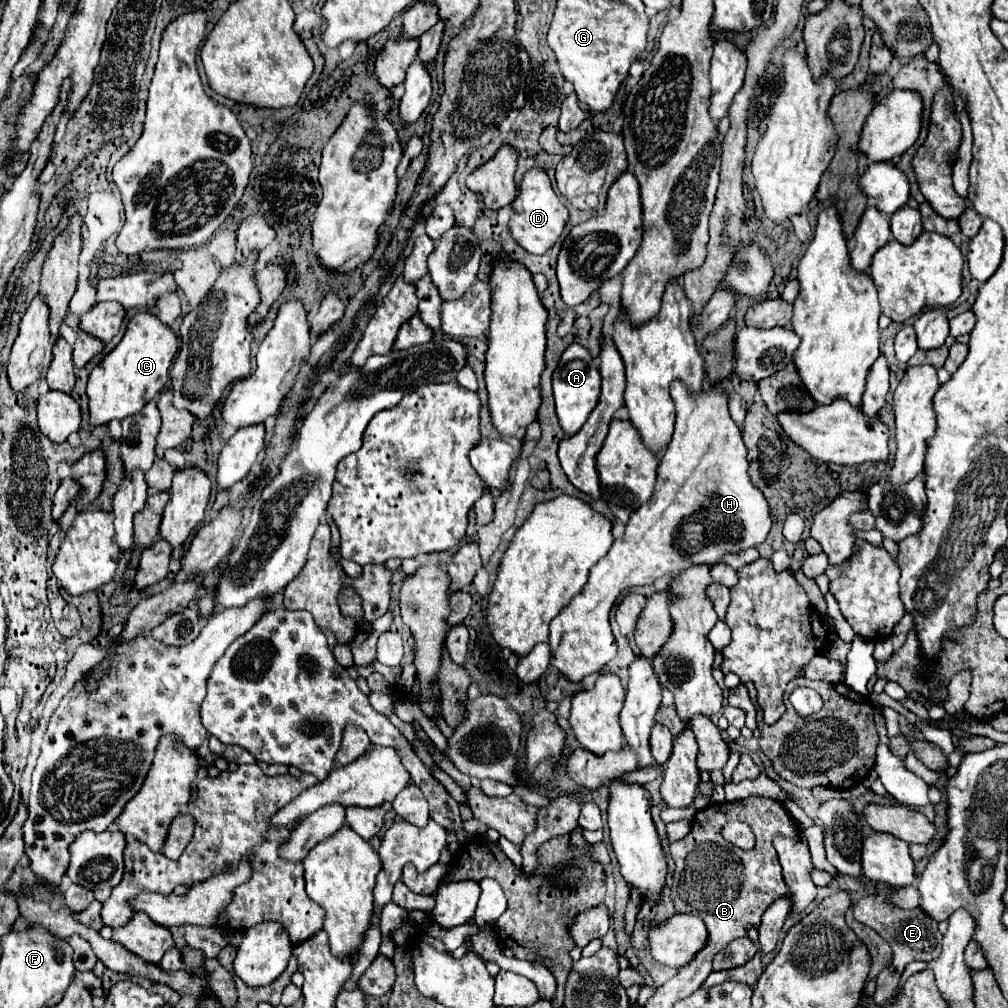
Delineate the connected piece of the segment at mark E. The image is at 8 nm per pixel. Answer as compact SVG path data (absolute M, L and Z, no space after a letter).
M881 884L877 888L877 894L871 894L871 896L865 896L861 898L855 906L853 906L853 912L855 912L855 918L873 928L881 938L885 938L889 942L889 946L893 948L893 966L903 972L905 966L913 960L921 960L921 962L931 962L935 960L939 954L941 954L941 932L937 928L937 922L931 920L927 914L923 914L919 908L913 908L913 910L901 910L901 908L895 908L891 906L887 900L885 900L885 894L891 890L891 886L887 884Z

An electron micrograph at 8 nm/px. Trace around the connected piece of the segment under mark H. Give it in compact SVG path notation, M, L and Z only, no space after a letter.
M673 382L671 384L671 398L675 402L675 410L677 410L677 420L675 420L675 432L673 432L673 440L671 444L667 446L663 458L661 458L661 464L657 468L657 482L655 482L655 492L653 496L649 498L647 504L643 504L641 508L637 508L627 526L625 526L625 534L621 540L615 540L611 550L607 552L605 558L601 558L593 568L591 568L591 574L589 574L589 582L585 584L585 590L577 594L577 598L573 598L549 624L549 648L551 648L551 666L555 666L561 674L565 674L571 682L579 682L583 680L587 674L593 674L593 672L599 672L609 660L615 658L617 654L617 644L615 644L615 638L611 634L611 626L609 626L609 610L611 606L615 604L617 596L631 588L631 586L647 586L647 584L653 584L657 578L661 576L673 576L675 572L681 572L683 568L689 568L693 564L715 564L721 560L723 554L727 552L741 552L741 550L747 550L747 548L753 548L753 546L759 546L765 542L769 530L771 530L771 514L769 514L769 504L765 500L765 496L751 484L749 476L747 476L747 458L745 458L745 444L741 440L741 432L739 428L735 426L735 422L731 420L729 416L729 408L727 408L727 392L725 390L717 390L713 388L709 382L705 382L705 390L701 390L697 396L691 394L681 382Z

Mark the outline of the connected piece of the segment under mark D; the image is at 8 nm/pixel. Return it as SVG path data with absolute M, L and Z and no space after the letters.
M531 168L525 172L521 184L519 184L519 194L511 204L511 220L509 220L509 230L513 240L527 252L531 254L545 254L561 236L565 222L569 218L567 208L563 202L557 198L555 190L551 188L549 176L543 168Z

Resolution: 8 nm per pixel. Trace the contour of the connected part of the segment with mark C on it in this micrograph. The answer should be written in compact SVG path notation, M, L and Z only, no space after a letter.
M149 312L135 314L121 342L89 374L89 424L101 426L111 420L123 420L137 414L153 400L169 380L169 368L177 354L177 336L157 316Z

